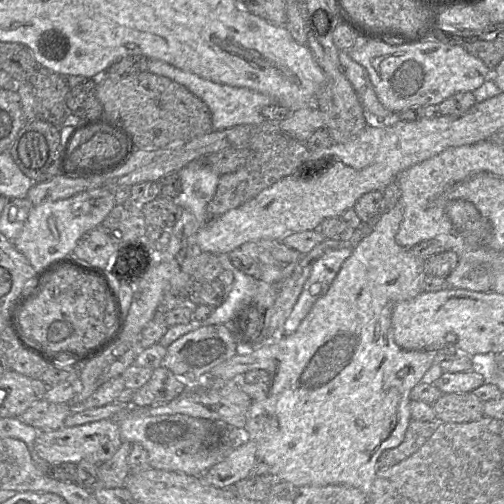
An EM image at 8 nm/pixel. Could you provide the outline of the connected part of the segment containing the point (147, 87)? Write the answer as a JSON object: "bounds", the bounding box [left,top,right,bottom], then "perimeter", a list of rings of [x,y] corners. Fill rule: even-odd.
{"bounds":[96,71,213,150],"perimeter":[[[148,71],[121,78],[109,78],[103,75],[96,79],[96,92],[103,106],[103,116],[107,121],[124,129],[130,135],[136,150],[162,149],[174,141],[191,139],[213,131],[208,106],[186,87],[165,76]]]}

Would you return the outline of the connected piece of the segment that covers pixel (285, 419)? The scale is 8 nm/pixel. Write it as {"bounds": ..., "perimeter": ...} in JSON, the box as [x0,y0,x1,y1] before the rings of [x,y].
{"bounds":[207,202,437,497],"perimeter":[[[398,202],[392,209],[379,214],[379,219],[372,232],[352,250],[351,255],[343,263],[327,293],[315,302],[308,315],[293,333],[282,334],[262,345],[250,348],[242,347],[235,356],[214,367],[207,378],[213,380],[240,380],[245,373],[252,370],[265,370],[269,373],[270,384],[267,387],[267,395],[262,400],[252,402],[246,416],[243,439],[255,443],[257,461],[264,462],[273,468],[280,481],[289,482],[295,487],[344,484],[359,489],[368,497],[378,472],[376,463],[380,455],[385,450],[399,446],[404,440],[411,420],[410,392],[421,382],[425,372],[435,363],[437,351],[402,349],[396,344],[392,332],[391,315],[393,308],[399,302],[412,299],[421,293],[421,281],[423,275],[425,275],[425,260],[416,256],[411,248],[405,248],[396,242],[395,236],[403,221],[403,214],[404,209],[401,202]]]}

